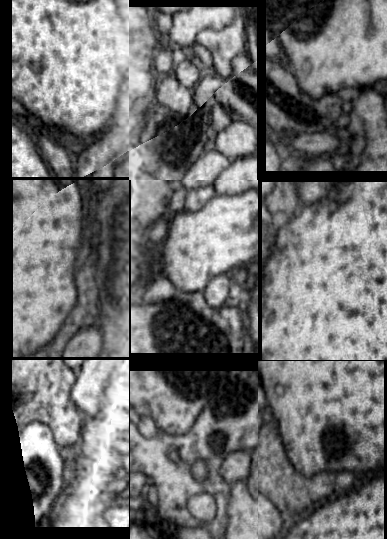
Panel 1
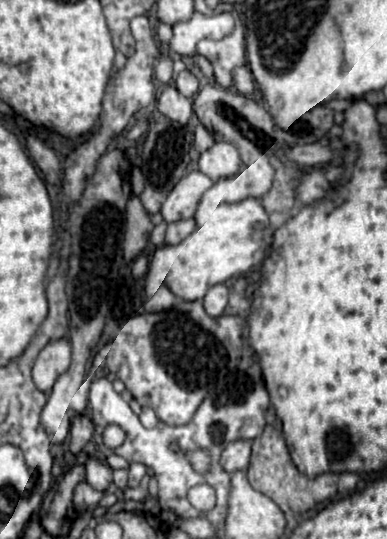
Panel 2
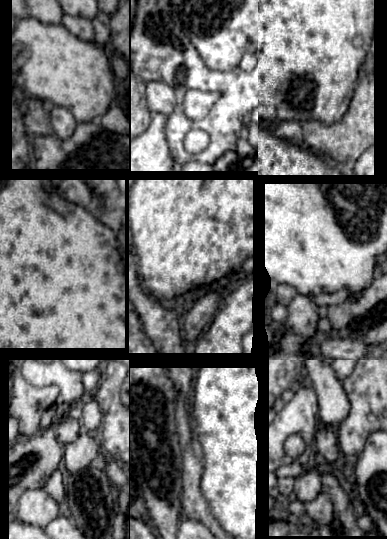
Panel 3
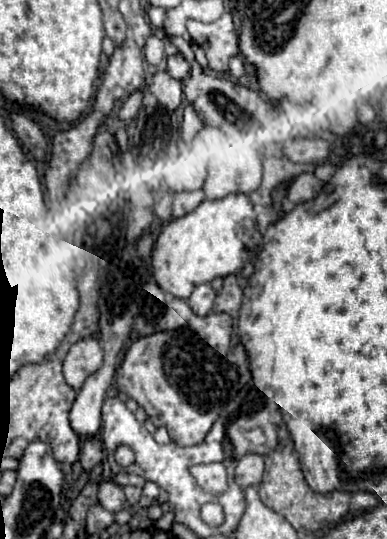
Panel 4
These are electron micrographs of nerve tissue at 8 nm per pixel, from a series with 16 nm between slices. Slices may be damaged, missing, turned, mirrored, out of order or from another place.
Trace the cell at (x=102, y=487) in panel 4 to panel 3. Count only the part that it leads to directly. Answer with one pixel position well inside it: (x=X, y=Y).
(x=306, y=488)

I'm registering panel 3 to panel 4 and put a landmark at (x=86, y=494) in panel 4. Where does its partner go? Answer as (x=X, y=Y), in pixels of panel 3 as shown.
(x=332, y=485)

